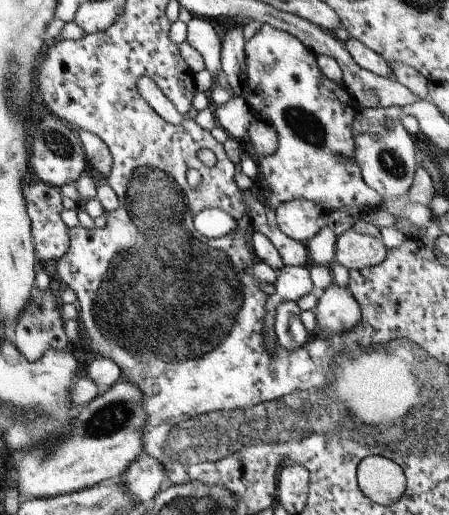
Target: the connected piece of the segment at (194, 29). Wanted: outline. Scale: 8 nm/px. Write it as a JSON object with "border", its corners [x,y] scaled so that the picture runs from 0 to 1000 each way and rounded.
{"border":[[[434,31],[414,45],[414,82],[452,113],[454,134],[474,157],[490,132],[490,80],[474,49],[457,35]]]}

